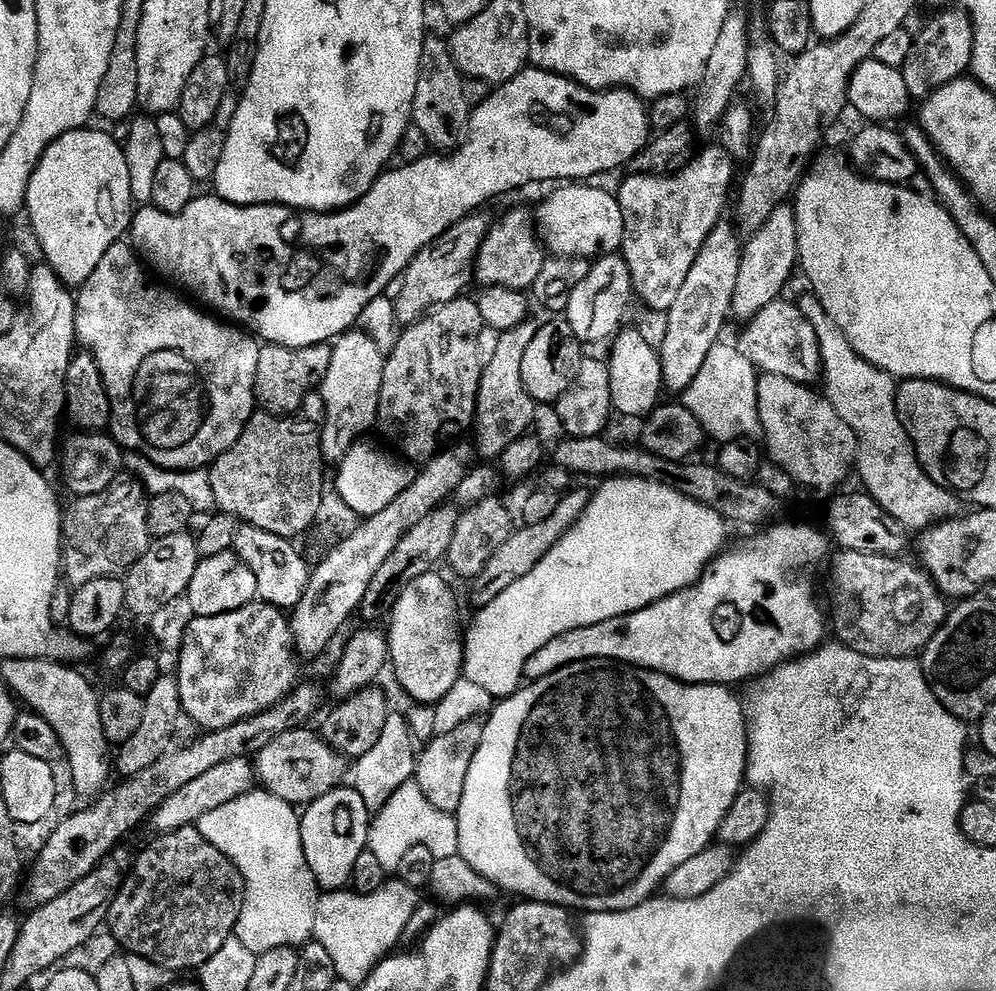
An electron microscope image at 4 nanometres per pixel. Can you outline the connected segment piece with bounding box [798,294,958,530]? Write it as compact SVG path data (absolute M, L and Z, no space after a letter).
M805 294L798 300L800 309L806 314L810 326L818 336L820 343L820 356L822 358L822 387L823 395L838 410L840 417L850 426L850 430L856 436L856 463L855 467L860 468L860 476L864 479L863 491L867 492L886 509L898 522L902 522L909 530L923 530L931 528L932 525L947 520L953 515L952 512L958 505L958 500L948 489L941 484L936 484L924 472L920 465L919 458L916 457L912 447L912 440L908 437L906 426L902 426L902 418L898 418L898 406L896 405L897 381L882 370L878 370L870 362L866 362L856 355L855 350L848 345L848 339L840 333L831 318L826 314L826 310L820 304L819 298L811 294Z

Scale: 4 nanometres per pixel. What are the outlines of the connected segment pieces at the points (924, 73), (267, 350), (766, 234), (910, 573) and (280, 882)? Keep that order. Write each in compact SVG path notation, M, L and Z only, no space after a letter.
M944 10L939 13L937 20L932 20L913 39L910 58L906 58L903 66L903 74L906 87L912 98L923 98L929 96L936 88L946 86L950 82L961 79L972 67L972 51L976 45L976 31L972 28L972 19L963 10Z
M265 343L258 354L257 405L270 416L288 418L299 413L304 407L305 398L313 395L324 381L331 357L332 349L328 344L287 348L281 344Z
M791 203L779 204L770 218L766 218L766 224L762 230L758 230L754 235L747 237L740 253L740 265L738 266L738 282L734 285L734 298L732 299L731 315L740 319L740 322L752 320L770 302L781 299L785 295L784 287L788 284L788 279L792 276L792 271L797 271L800 251L798 250L798 226L796 225L796 209Z
M843 550L831 557L836 609L830 612L830 628L836 631L839 643L863 656L902 660L915 657L934 638L949 614L949 601L941 596L927 572L906 561Z
M254 788L249 793L202 816L196 827L211 845L218 847L218 850L226 854L226 858L234 862L240 877L244 879L244 901L238 914L234 936L240 939L248 950L259 954L279 948L299 949L313 939L314 918L321 893L306 862L306 854L302 850L300 816L293 805L267 789Z

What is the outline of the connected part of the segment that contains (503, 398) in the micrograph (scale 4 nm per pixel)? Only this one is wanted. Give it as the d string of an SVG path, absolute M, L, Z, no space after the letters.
M525 322L514 326L514 330L501 332L494 355L483 365L472 430L475 433L472 438L475 453L483 461L499 459L511 442L516 442L531 431L530 426L536 420L537 401L533 400L522 382L522 358L526 358L526 346L534 342L536 329L535 323Z

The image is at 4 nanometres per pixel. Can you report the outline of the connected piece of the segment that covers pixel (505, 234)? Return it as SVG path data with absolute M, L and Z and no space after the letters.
M516 208L513 212L505 214L501 220L497 219L490 231L488 237L482 242L482 246L476 255L476 263L474 265L474 276L477 281L481 280L481 285L493 288L494 286L502 286L509 288L515 292L524 292L531 289L534 278L538 278L538 273L542 271L542 266L546 259L545 249L542 247L542 241L538 235L538 224L532 216L524 208Z

